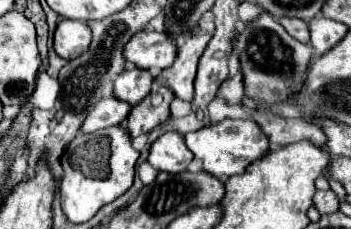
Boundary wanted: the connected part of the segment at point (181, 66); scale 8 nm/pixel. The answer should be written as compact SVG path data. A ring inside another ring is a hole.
M202 18L200 32L196 36L182 34L178 42L178 54L172 66L164 68L158 76L154 76L154 82L160 86L166 86L174 92L176 98L182 98L186 102L192 102L194 96L194 76L198 60L208 44L208 40L214 34L214 22L212 18Z

